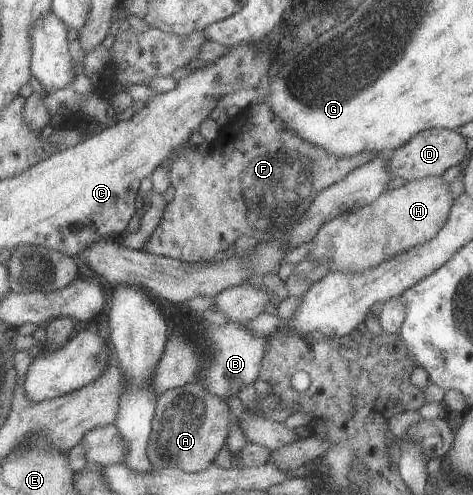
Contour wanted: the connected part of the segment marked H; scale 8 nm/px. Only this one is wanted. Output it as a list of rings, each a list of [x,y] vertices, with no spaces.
[[[429,176],[407,181],[399,188],[382,191],[372,203],[357,206],[353,210],[340,212],[337,217],[326,221],[312,237],[313,249],[305,257],[308,259],[328,260],[331,262],[329,271],[362,272],[375,267],[387,258],[399,252],[407,251],[419,244],[426,243],[442,228],[446,222],[453,203],[446,181],[441,177]]]

